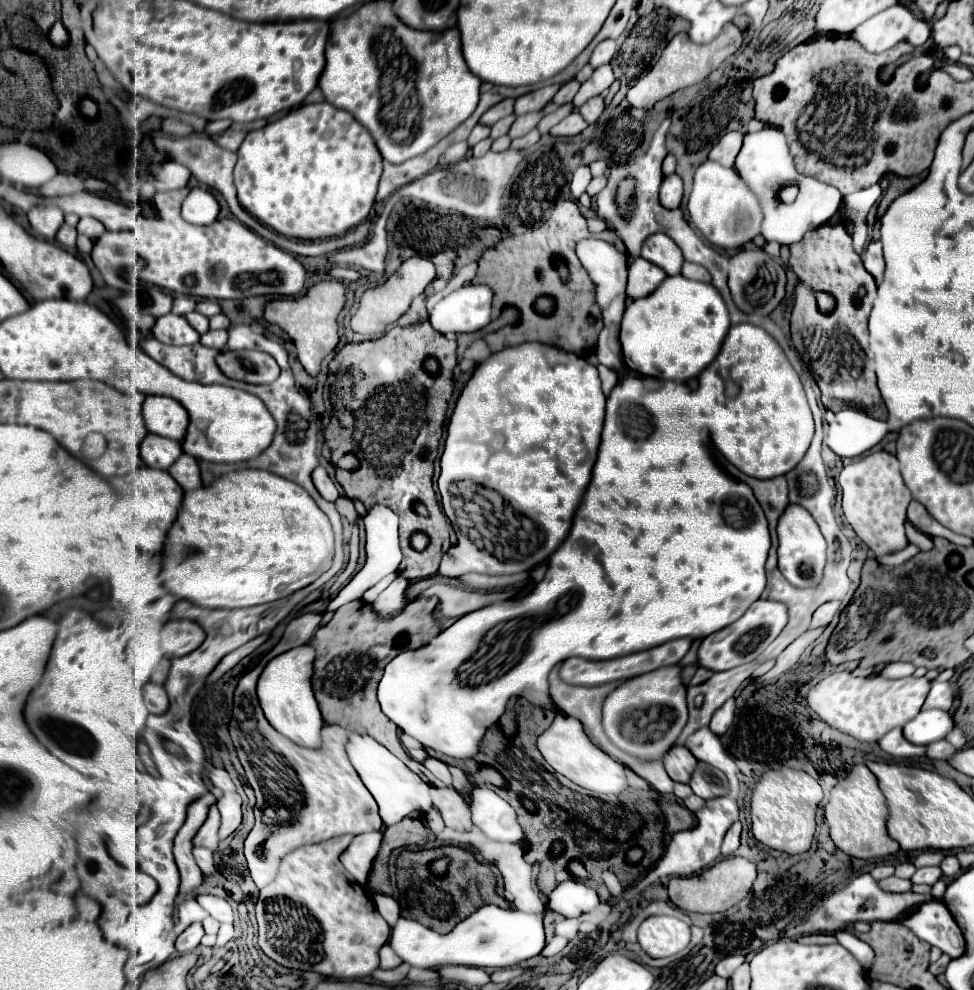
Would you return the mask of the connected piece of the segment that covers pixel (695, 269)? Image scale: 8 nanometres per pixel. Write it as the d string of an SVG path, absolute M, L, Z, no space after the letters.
M685 262L685 264L683 264L681 274L683 274L685 278L689 278L689 280L699 280L699 282L705 282L705 284L709 284L709 282L711 282L709 272L707 272L703 266L693 264L693 262Z

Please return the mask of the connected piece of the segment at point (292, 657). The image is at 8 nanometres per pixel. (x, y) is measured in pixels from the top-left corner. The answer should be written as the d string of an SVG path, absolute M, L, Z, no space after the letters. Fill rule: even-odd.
M311 644L293 648L277 658L273 658L265 666L265 670L259 678L257 696L259 696L261 708L265 712L265 718L279 734L289 738L297 746L321 748L321 728L325 726L325 722L323 722L317 702L315 702L313 690L311 690L313 660L315 660L315 650Z

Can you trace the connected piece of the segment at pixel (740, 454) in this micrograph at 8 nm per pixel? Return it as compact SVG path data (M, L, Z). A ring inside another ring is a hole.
M753 324L731 326L719 352L719 364L715 358L699 374L699 392L703 396L705 416L715 448L743 474L753 478L775 478L791 472L801 462L813 438L811 408L807 404L799 374L793 370L775 338L769 336L763 328ZM729 384L735 386L733 396L729 396Z

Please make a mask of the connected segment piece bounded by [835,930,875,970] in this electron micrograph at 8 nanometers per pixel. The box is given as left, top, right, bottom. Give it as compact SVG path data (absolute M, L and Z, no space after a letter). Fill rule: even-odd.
M847 930L837 932L835 938L837 938L837 942L839 942L843 948L847 948L847 950L855 956L855 960L857 960L865 970L869 970L869 964L873 962L873 956L875 956L873 950L871 950L871 946L867 946L865 942L861 942L855 934L851 934L851 932L847 932Z

